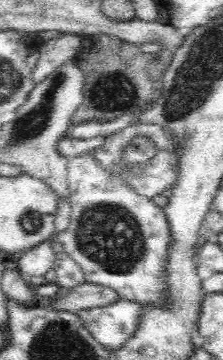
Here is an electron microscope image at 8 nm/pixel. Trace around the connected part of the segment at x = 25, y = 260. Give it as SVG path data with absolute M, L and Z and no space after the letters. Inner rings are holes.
M51 235L42 243L27 249L19 257L17 270L22 279L29 280L32 277L44 276L53 268L55 255L52 245L54 245L55 236Z

